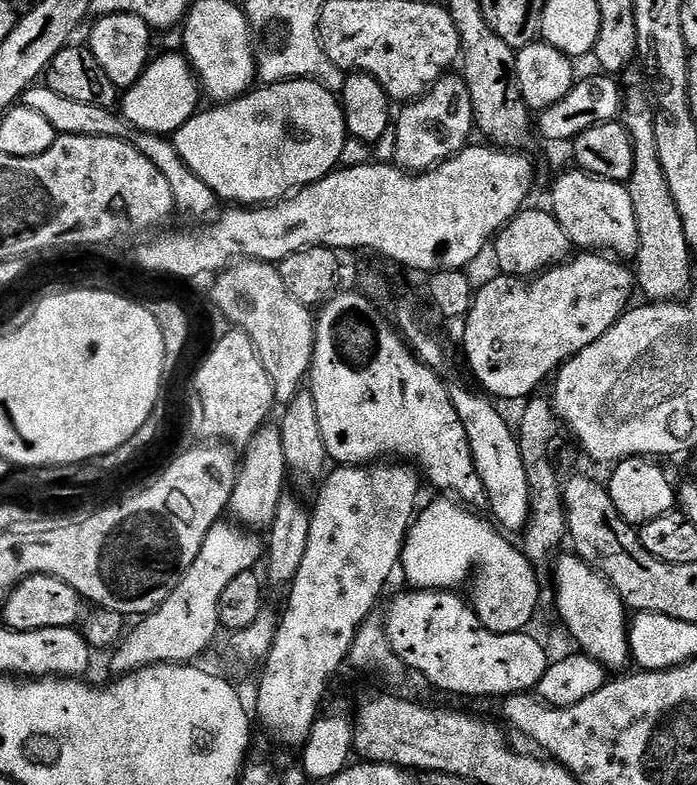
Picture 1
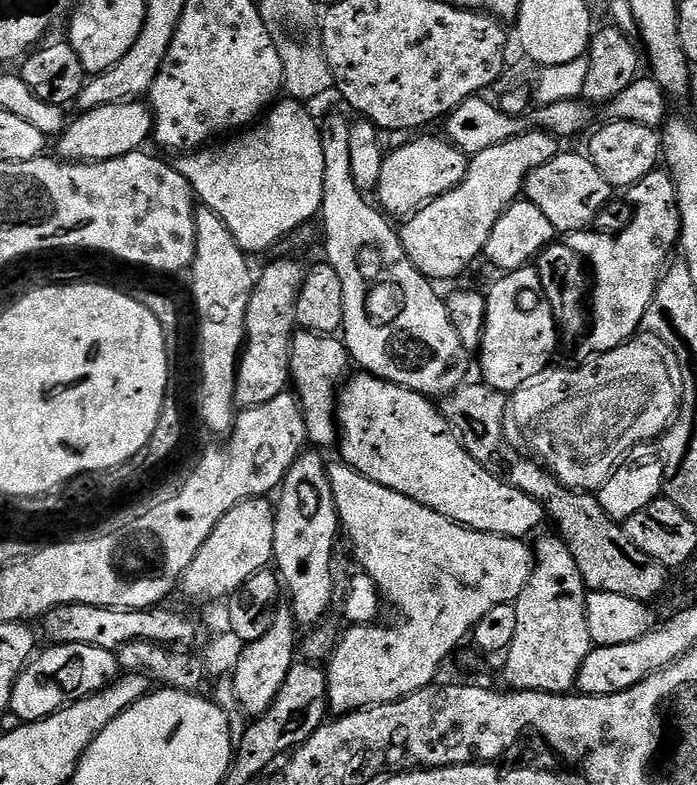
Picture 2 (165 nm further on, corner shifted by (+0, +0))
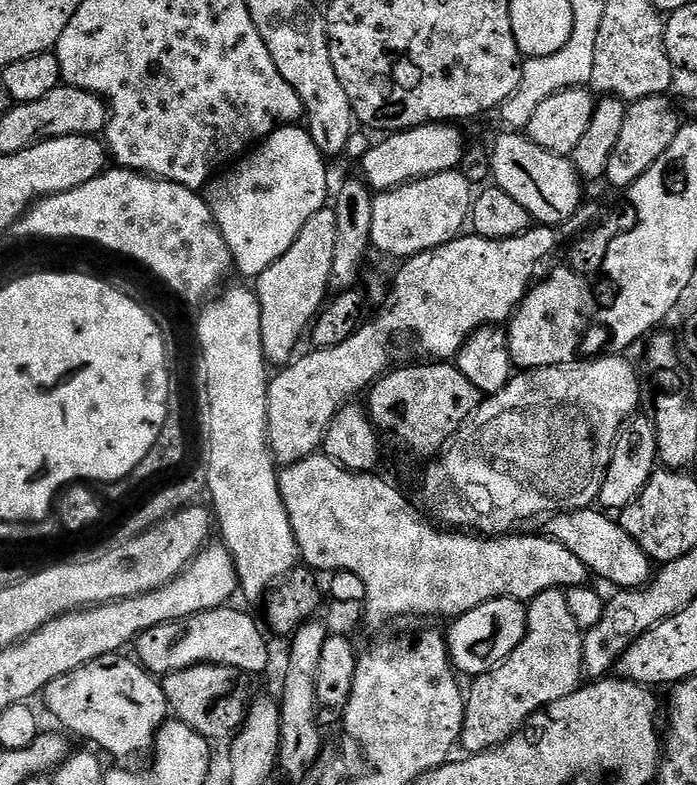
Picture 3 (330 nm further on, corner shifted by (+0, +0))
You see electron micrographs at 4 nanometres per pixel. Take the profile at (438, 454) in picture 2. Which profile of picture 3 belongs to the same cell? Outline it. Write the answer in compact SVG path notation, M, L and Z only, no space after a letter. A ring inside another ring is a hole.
M595 507L579 508L577 512L559 512L547 524L547 535L562 542L562 546L566 546L570 554L575 554L595 579L597 576L598 579L613 584L613 589L643 588L653 575L653 561L649 560L642 546L638 546L638 542L634 542L611 515Z

